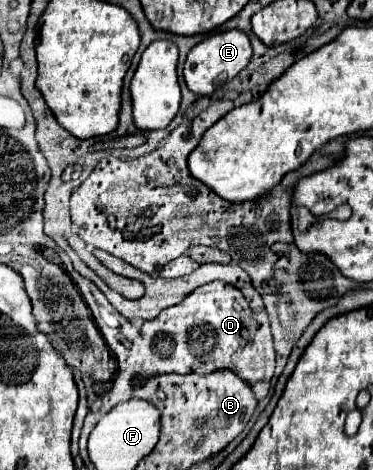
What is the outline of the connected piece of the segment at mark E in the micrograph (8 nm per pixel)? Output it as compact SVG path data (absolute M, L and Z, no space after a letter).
M241 30L217 32L191 48L191 52L187 54L183 78L191 92L195 92L199 96L209 96L215 90L215 84L217 84L215 80L219 74L225 74L227 78L235 78L249 64L249 60L251 60L251 42L245 32L241 32Z

